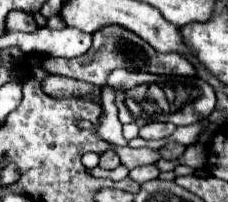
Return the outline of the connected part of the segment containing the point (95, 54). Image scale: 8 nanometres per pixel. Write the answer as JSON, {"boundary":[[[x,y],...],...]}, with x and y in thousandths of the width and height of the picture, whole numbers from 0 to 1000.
{"boundary":[[[461,124],[425,144],[408,163],[408,223],[373,272],[320,292],[276,292],[276,282],[197,292],[189,332],[224,371],[285,371],[311,391],[408,411],[425,431],[452,431],[469,411],[478,361],[513,332],[539,332],[557,351],[636,351],[636,361],[697,361],[697,371],[855,371],[846,322],[820,292],[803,292],[785,262],[697,262],[583,153],[513,124]]]}

